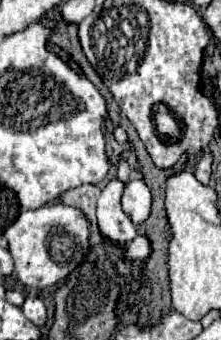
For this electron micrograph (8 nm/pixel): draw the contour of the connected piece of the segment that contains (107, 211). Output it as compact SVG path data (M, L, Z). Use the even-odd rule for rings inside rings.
M113 177L101 191L101 197L97 199L99 229L107 239L111 239L117 245L127 245L137 235L135 225L121 209L123 189L125 189L125 183L121 179Z

